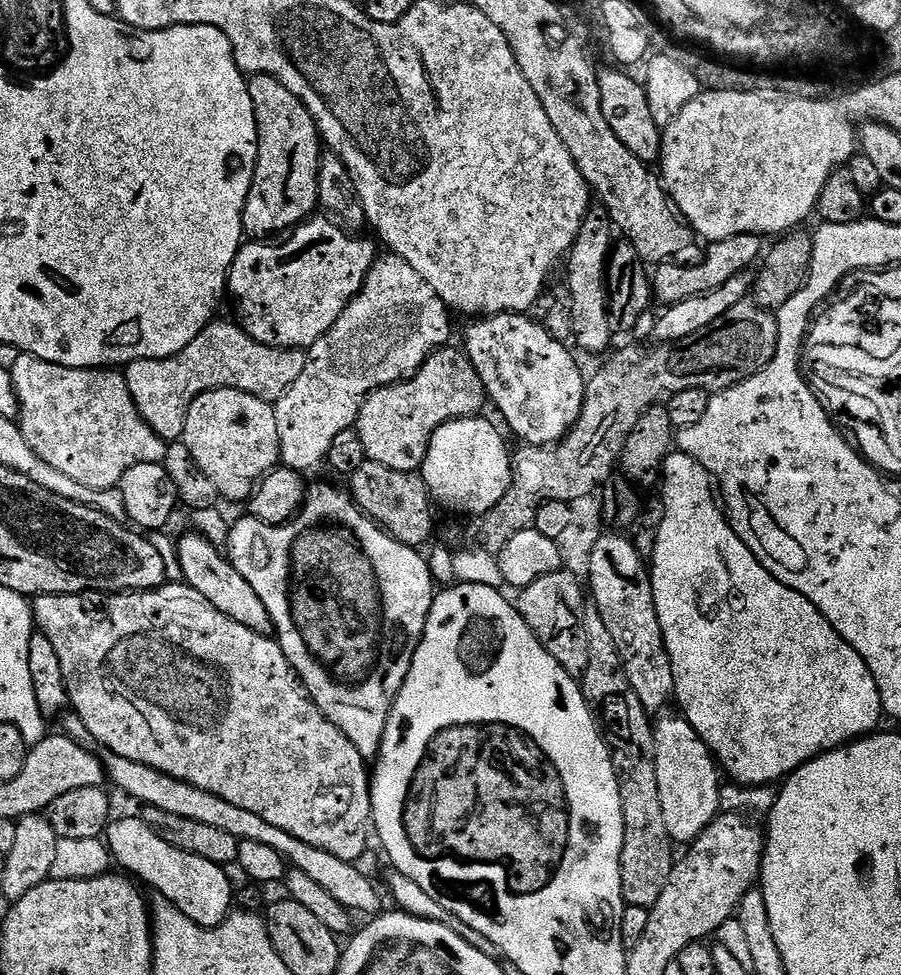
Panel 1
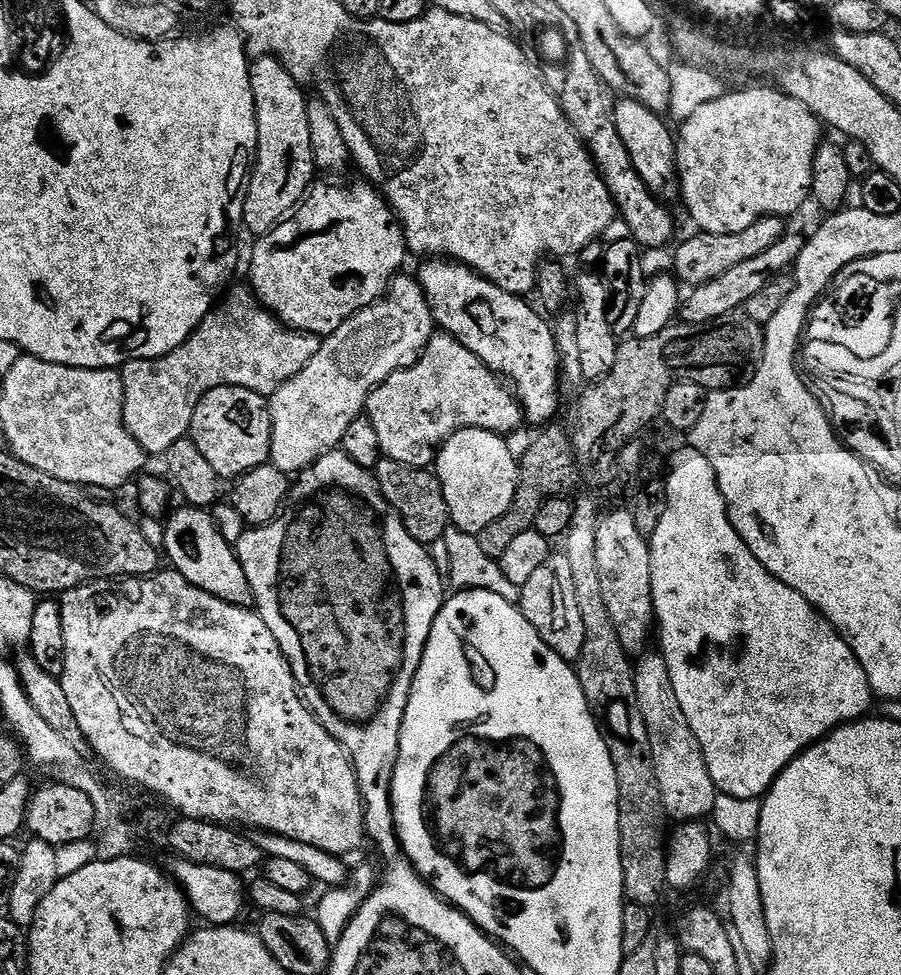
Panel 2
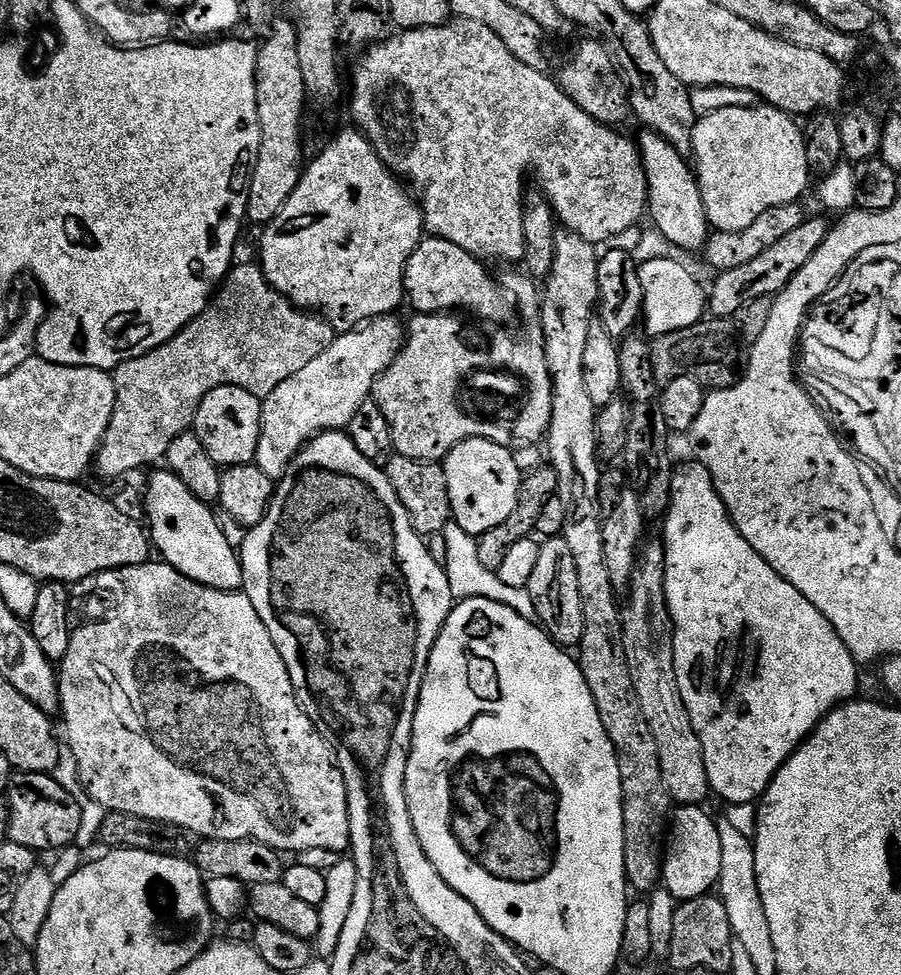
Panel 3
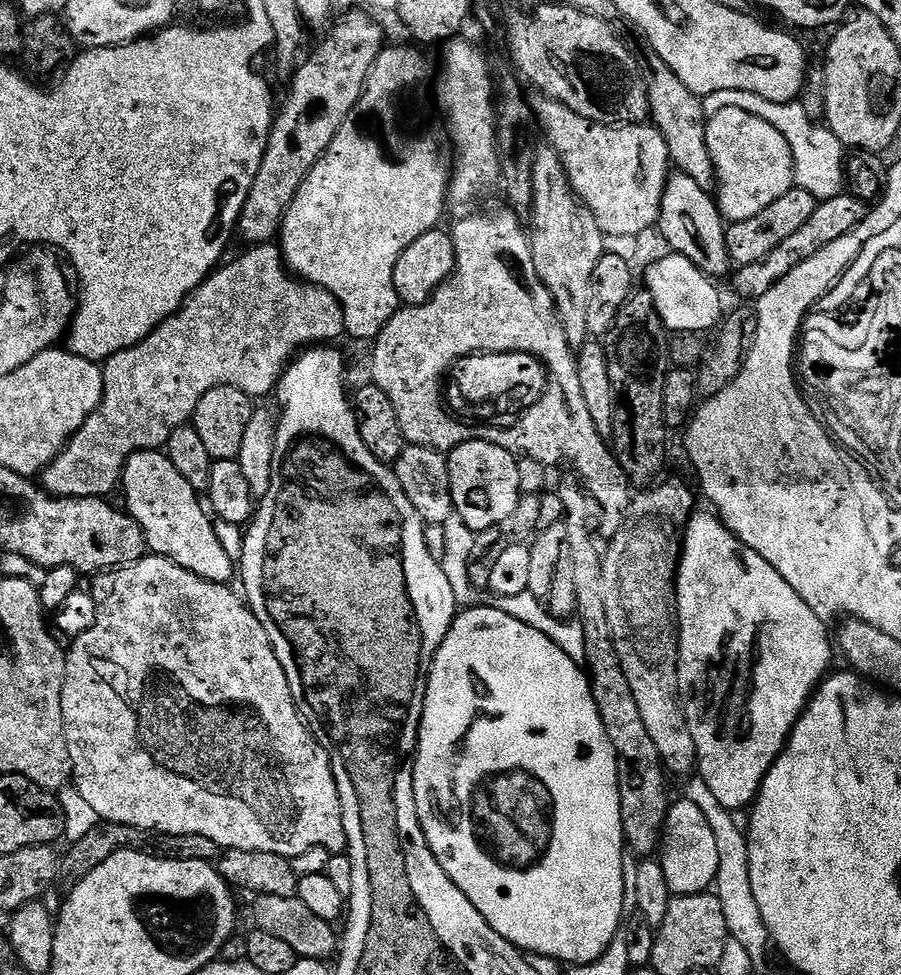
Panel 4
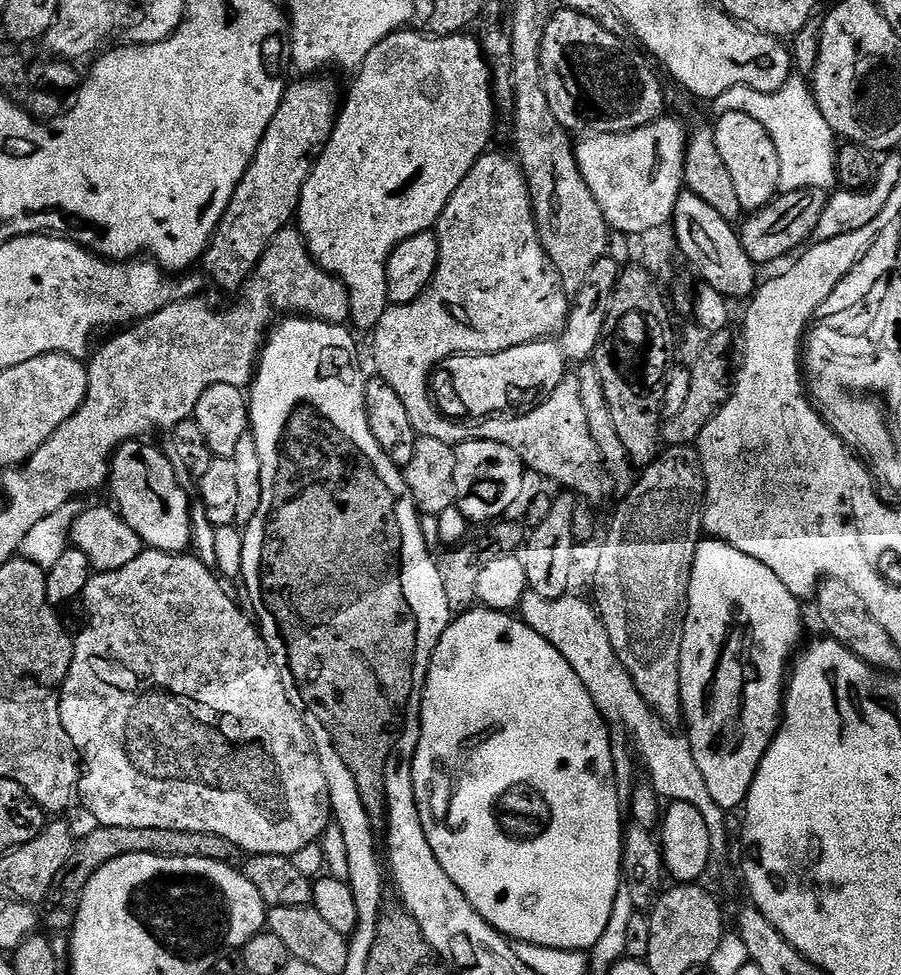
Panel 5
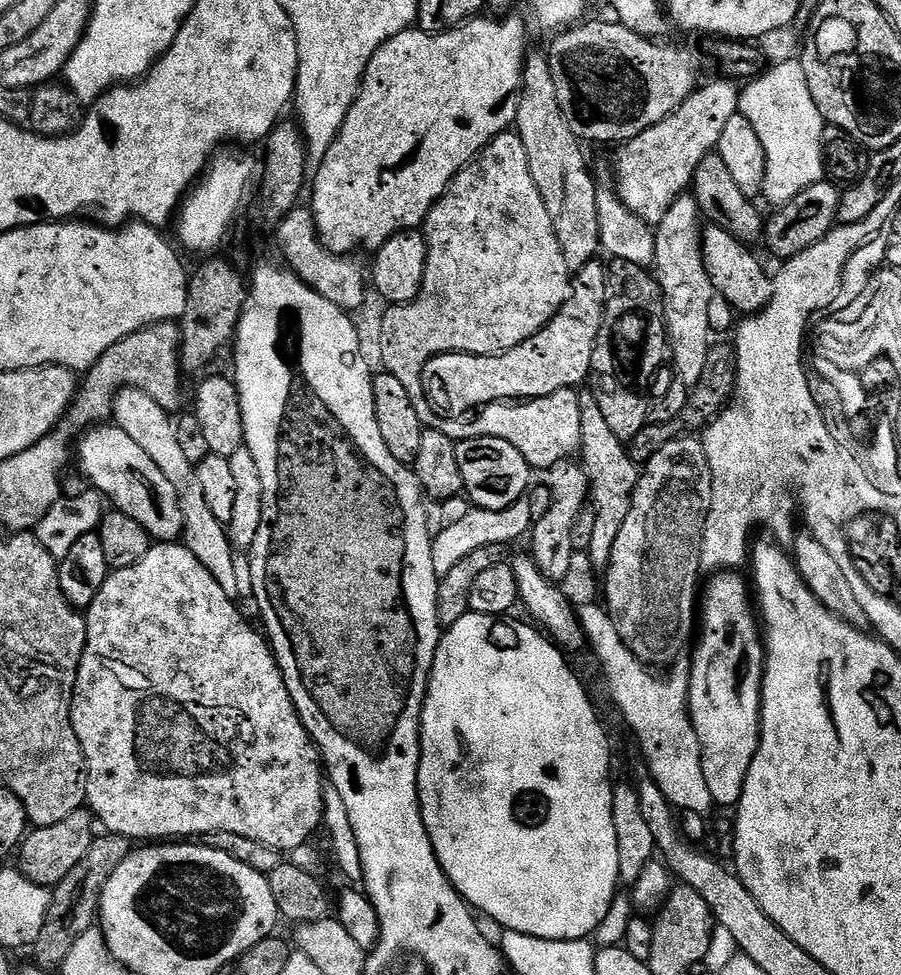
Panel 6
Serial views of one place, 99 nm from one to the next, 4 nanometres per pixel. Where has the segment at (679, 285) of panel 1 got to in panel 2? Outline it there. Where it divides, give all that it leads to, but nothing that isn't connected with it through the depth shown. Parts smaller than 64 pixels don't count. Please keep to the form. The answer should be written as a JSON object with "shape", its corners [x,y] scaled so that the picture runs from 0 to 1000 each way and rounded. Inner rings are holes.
{"shape":[[[848,222],[841,228],[837,228],[837,232],[828,232],[828,236],[819,236],[819,240],[788,240],[787,238],[774,237],[772,242],[768,242],[755,255],[748,258],[748,267],[750,263],[750,279],[748,283],[756,292],[771,293],[774,291],[782,291],[789,287],[796,287],[801,281],[806,281],[806,277],[810,277],[815,273],[819,273],[819,269],[832,269],[832,265],[841,265],[841,261],[855,256],[855,252],[859,252],[872,241],[871,223],[869,222]]]}

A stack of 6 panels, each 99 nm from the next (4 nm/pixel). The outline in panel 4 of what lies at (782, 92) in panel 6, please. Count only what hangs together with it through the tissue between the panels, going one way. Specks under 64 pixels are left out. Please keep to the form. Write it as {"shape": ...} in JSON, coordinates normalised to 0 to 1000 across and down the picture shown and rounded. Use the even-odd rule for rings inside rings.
{"shape":[[[801,92],[780,99],[780,104],[781,118],[785,120],[797,117],[797,113],[814,111],[828,113],[828,117],[837,117],[846,121],[846,125],[855,125],[855,129],[859,129],[859,133],[863,133],[863,137],[868,137],[872,146],[877,148],[877,158],[881,162],[882,192],[903,199],[907,207],[920,205],[938,196],[939,153],[937,147],[920,131],[900,124],[887,105],[878,107],[850,105],[850,101],[841,101],[841,96],[832,96],[824,92]]]}

